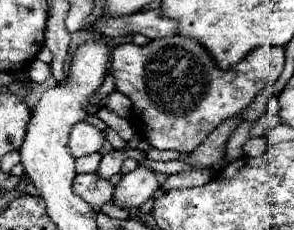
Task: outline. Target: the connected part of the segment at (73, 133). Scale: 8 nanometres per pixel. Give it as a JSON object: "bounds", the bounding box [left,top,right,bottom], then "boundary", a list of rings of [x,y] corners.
{"bounds":[68,121,104,159],"boundary":[[[80,121],[70,129],[68,149],[70,149],[70,155],[74,159],[100,151],[102,143],[104,143],[102,131],[98,131],[94,125],[90,125],[86,121]]]}

